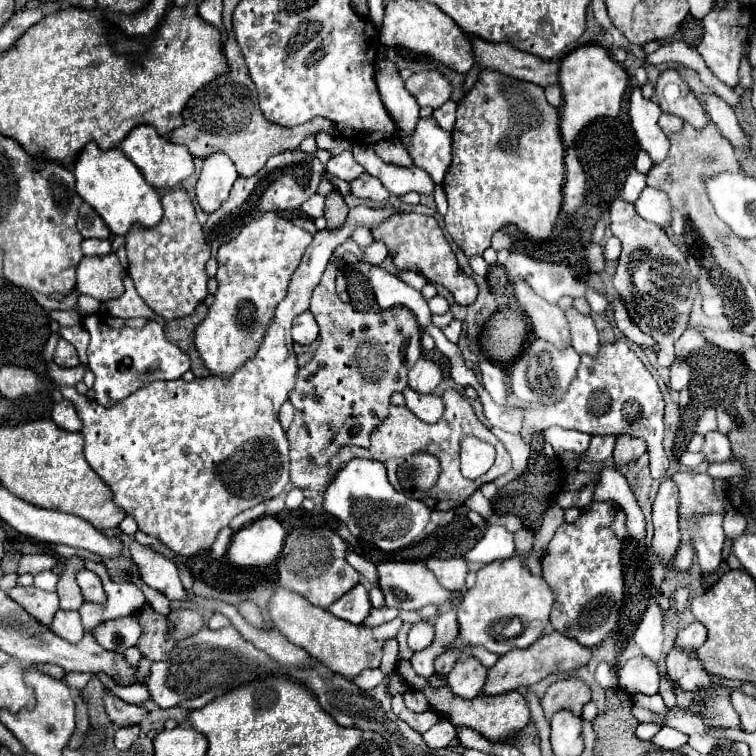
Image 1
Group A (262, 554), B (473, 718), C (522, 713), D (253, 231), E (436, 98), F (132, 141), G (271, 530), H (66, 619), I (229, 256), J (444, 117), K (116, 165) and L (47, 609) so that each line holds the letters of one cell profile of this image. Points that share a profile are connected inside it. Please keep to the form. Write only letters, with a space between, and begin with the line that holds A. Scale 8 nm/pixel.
A G
B C
D I
E
F
H
J
K
L

